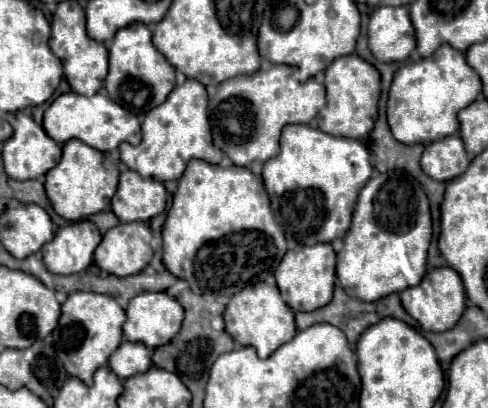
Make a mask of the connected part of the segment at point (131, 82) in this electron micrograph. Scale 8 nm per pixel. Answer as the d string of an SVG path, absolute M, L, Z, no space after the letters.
M130 24L116 32L110 44L110 72L104 82L108 96L136 116L144 116L146 108L154 108L166 100L166 96L176 86L174 68L168 60L154 48L152 34L146 24Z

